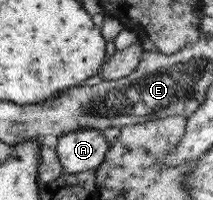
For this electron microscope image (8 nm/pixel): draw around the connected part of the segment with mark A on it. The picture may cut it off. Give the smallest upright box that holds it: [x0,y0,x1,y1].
[51,128,109,175]

